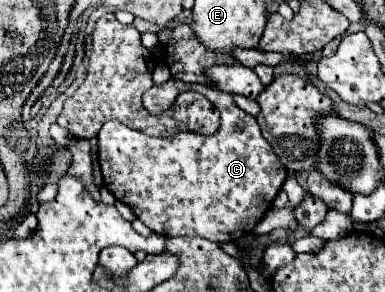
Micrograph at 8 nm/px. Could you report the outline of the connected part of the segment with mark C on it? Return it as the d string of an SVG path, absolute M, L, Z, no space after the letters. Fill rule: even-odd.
M166 81L162 85L152 85L144 93L144 107L152 115L162 115L164 111L172 109L176 97L182 91L198 91L202 93L212 105L220 111L220 127L214 135L198 135L198 133L176 133L172 137L148 137L140 131L124 127L118 121L108 121L102 125L98 133L98 161L102 167L104 185L110 193L126 203L134 215L150 227L154 233L164 237L206 237L214 243L228 243L238 241L232 235L248 235L272 207L274 197L282 189L288 173L282 161L278 161L276 153L270 149L270 143L262 137L260 125L248 113L244 113L238 105L234 105L232 95L224 93L216 87L208 85L186 85L184 81Z

